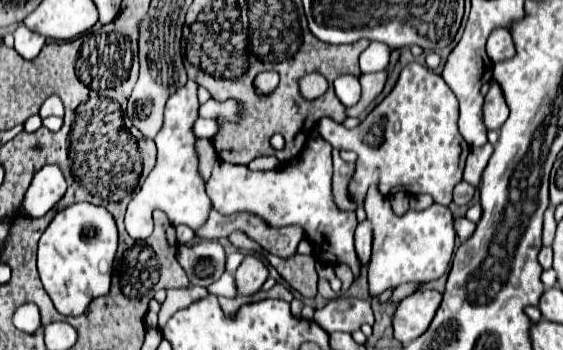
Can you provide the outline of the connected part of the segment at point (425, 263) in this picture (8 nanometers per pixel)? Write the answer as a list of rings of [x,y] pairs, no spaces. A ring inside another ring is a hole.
[[[372,183],[362,201],[368,219],[374,229],[372,259],[368,265],[368,283],[370,293],[380,295],[388,287],[402,283],[426,283],[442,277],[448,271],[448,265],[454,255],[456,233],[454,217],[448,207],[432,205],[424,211],[408,211],[402,217],[392,213],[388,197],[378,191],[378,185]]]

